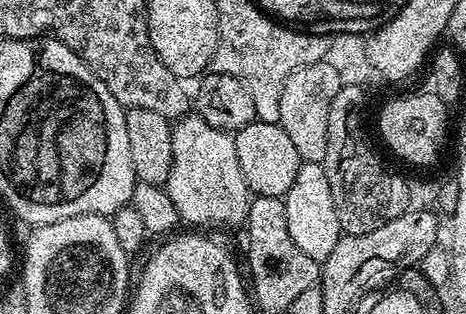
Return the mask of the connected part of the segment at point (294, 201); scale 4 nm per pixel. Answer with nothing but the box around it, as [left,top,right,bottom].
[283,162,342,263]

